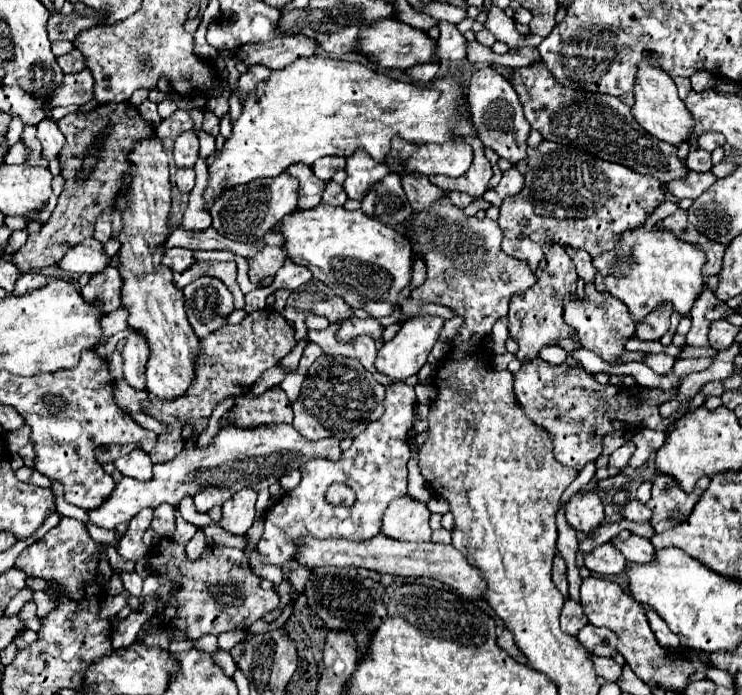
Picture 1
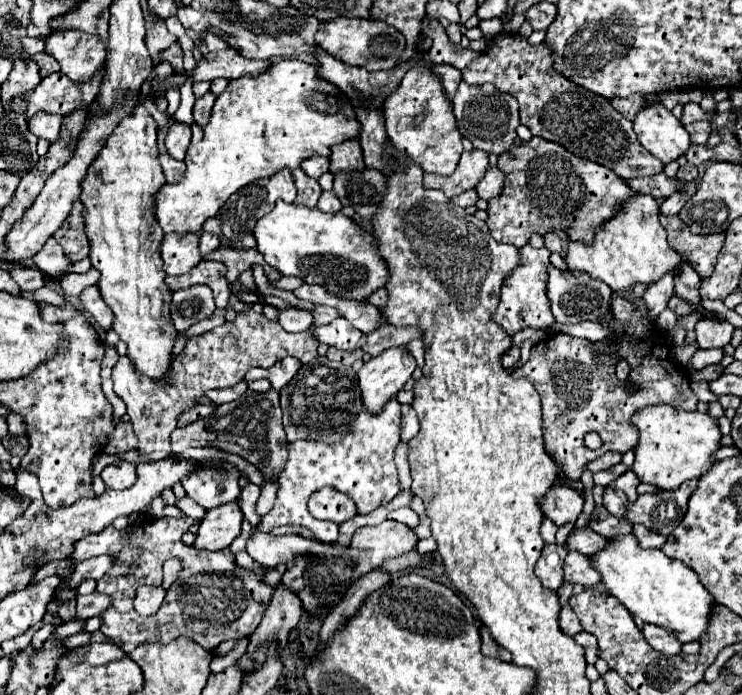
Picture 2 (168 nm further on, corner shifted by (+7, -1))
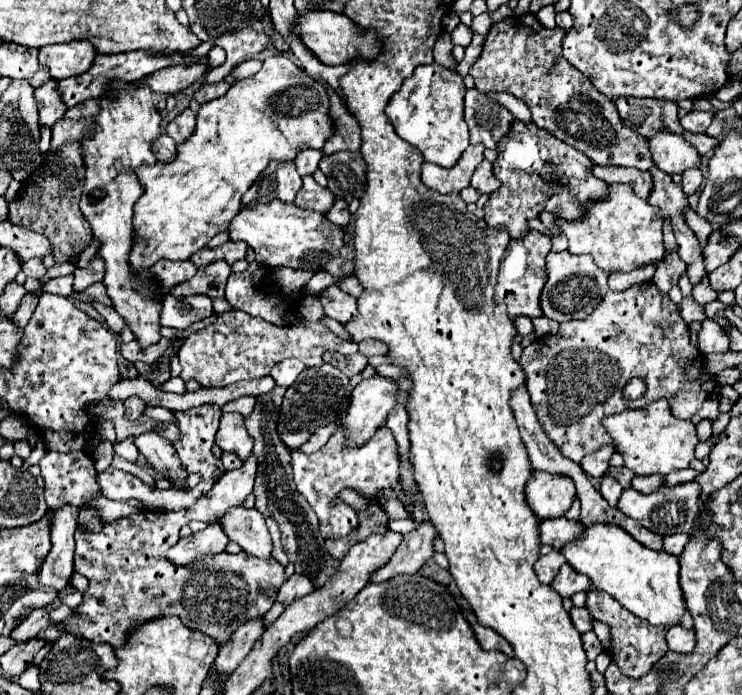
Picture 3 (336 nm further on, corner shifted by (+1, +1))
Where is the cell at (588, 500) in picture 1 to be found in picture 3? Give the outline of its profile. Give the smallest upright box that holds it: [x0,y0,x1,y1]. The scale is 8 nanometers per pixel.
[526,471,576,519]

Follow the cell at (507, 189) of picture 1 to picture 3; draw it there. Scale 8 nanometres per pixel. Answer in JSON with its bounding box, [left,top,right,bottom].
[470,161,500,195]

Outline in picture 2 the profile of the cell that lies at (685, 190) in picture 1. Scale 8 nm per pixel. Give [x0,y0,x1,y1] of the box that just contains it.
[624,173,676,199]

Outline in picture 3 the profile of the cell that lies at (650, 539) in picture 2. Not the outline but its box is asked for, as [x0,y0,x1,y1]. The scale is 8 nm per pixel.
[662,533,690,555]

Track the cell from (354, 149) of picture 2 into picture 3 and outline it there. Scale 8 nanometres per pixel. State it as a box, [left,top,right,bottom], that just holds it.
[324,87,362,155]

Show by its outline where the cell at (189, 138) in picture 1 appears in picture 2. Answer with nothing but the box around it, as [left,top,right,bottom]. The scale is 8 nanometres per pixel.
[166,121,192,161]

